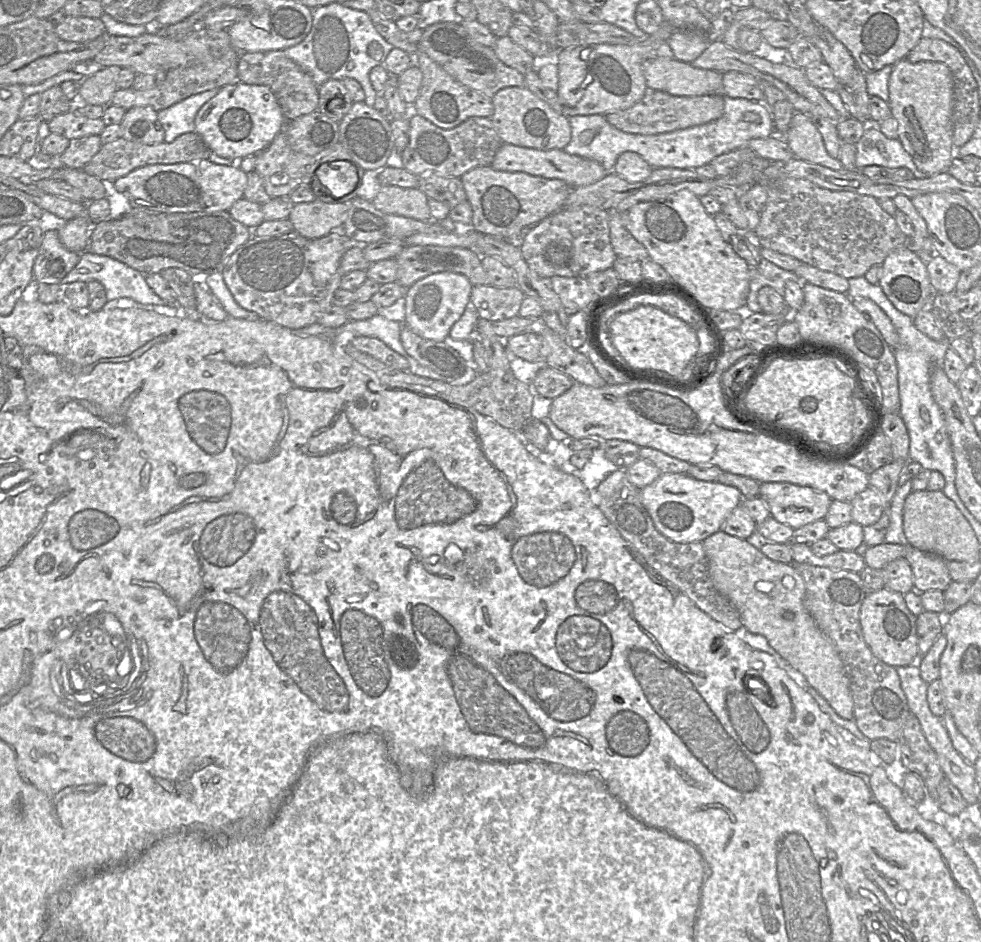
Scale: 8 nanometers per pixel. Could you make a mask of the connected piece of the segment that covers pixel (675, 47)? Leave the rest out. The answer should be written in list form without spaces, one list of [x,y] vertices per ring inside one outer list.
[[[676,30],[667,42],[676,60],[690,63],[704,52],[711,38],[695,30]]]

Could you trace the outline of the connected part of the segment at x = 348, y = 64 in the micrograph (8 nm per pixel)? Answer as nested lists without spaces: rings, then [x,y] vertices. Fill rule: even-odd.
[[[332,2],[313,9],[312,26],[306,38],[284,52],[311,75],[318,87],[329,79],[356,79],[364,90],[364,102],[373,107],[378,93],[371,84],[369,73],[373,67],[383,65],[393,47],[380,35],[365,11]]]

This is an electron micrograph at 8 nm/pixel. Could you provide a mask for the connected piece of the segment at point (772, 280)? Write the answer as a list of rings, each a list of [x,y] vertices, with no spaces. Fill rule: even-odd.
[[[764,258],[760,260],[756,269],[758,276],[750,281],[746,304],[751,312],[761,313],[761,308],[757,302],[757,293],[762,287],[769,286],[783,296],[787,281],[794,281],[801,288],[807,282],[799,278],[794,272],[784,270]]]

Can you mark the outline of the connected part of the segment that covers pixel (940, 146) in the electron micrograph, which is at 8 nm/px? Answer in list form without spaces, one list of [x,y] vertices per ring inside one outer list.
[[[906,58],[893,65],[888,81],[891,116],[897,121],[898,139],[918,170],[926,176],[946,171],[955,156],[953,145],[953,76],[941,62],[911,63]]]

